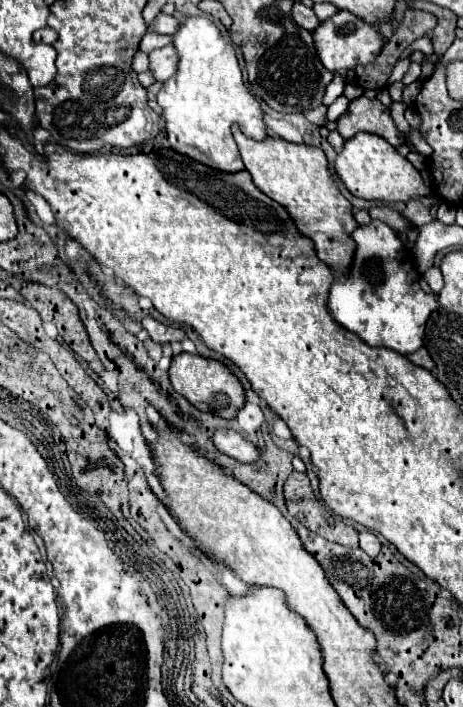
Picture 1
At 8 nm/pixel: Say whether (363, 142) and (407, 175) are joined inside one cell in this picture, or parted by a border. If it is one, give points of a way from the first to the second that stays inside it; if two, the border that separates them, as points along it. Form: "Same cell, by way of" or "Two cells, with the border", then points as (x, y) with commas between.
Same cell, by way of (383, 167), (405, 174)

